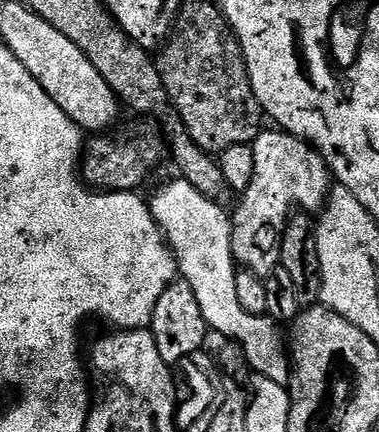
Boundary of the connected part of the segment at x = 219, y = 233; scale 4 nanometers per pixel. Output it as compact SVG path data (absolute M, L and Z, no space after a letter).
M175 178L175 183L162 187L154 196L149 196L148 202L152 217L158 223L159 229L174 253L178 265L178 275L190 286L192 293L196 293L196 301L200 301L200 313L204 313L204 321L211 332L219 331L226 335L227 340L241 343L250 362L251 372L257 373L268 381L286 385L290 382L291 361L284 350L284 339L278 336L279 328L269 318L250 315L239 308L236 301L236 264L232 253L232 215L229 210L212 201L211 196L201 195L187 179Z

